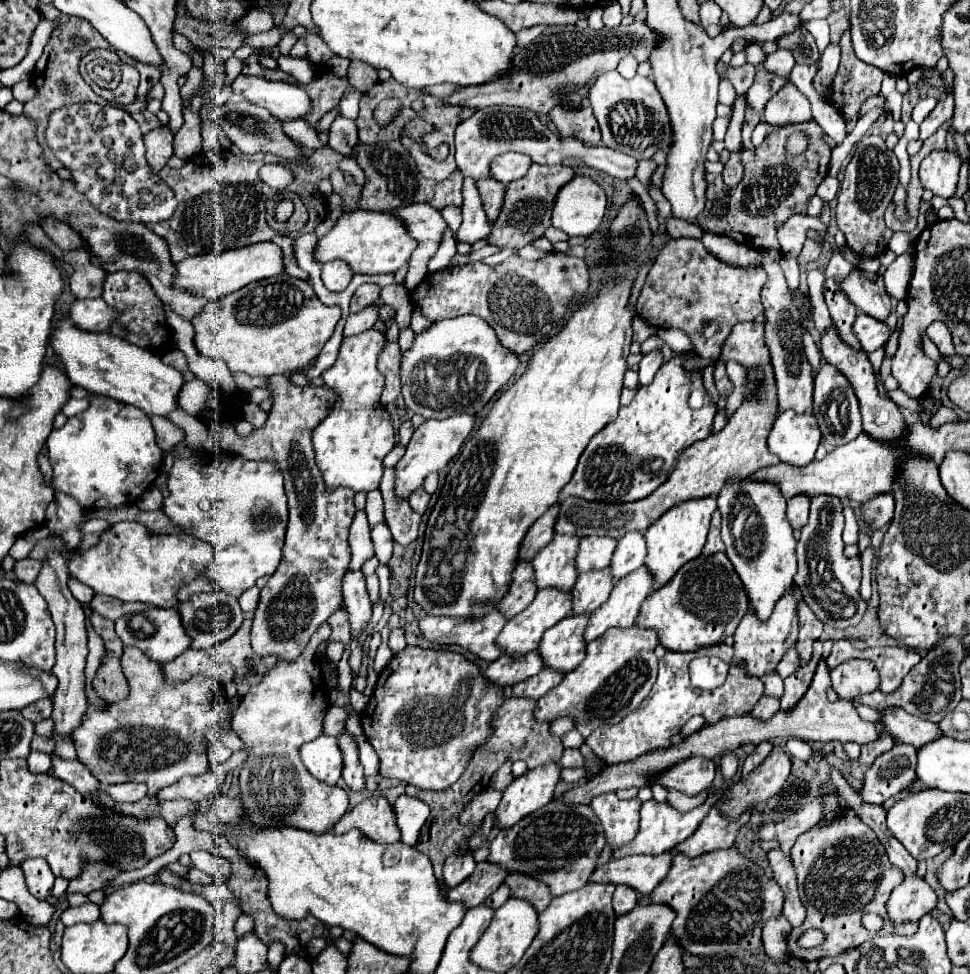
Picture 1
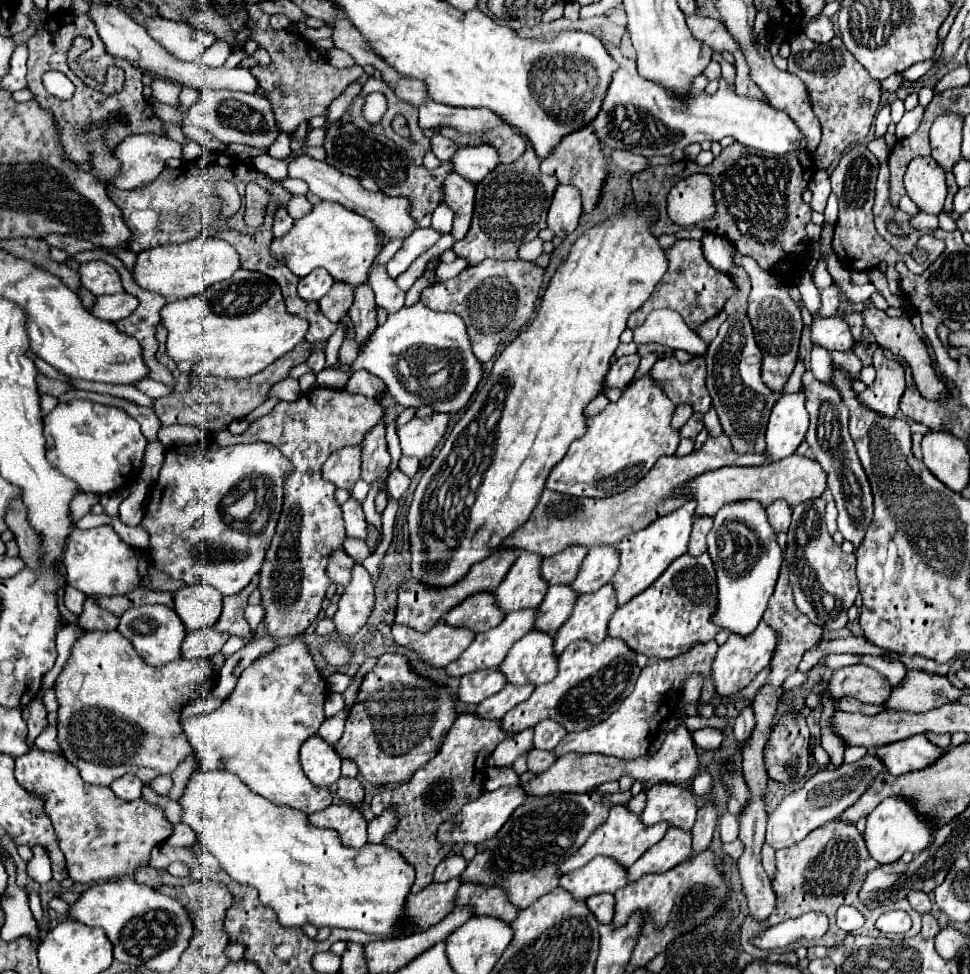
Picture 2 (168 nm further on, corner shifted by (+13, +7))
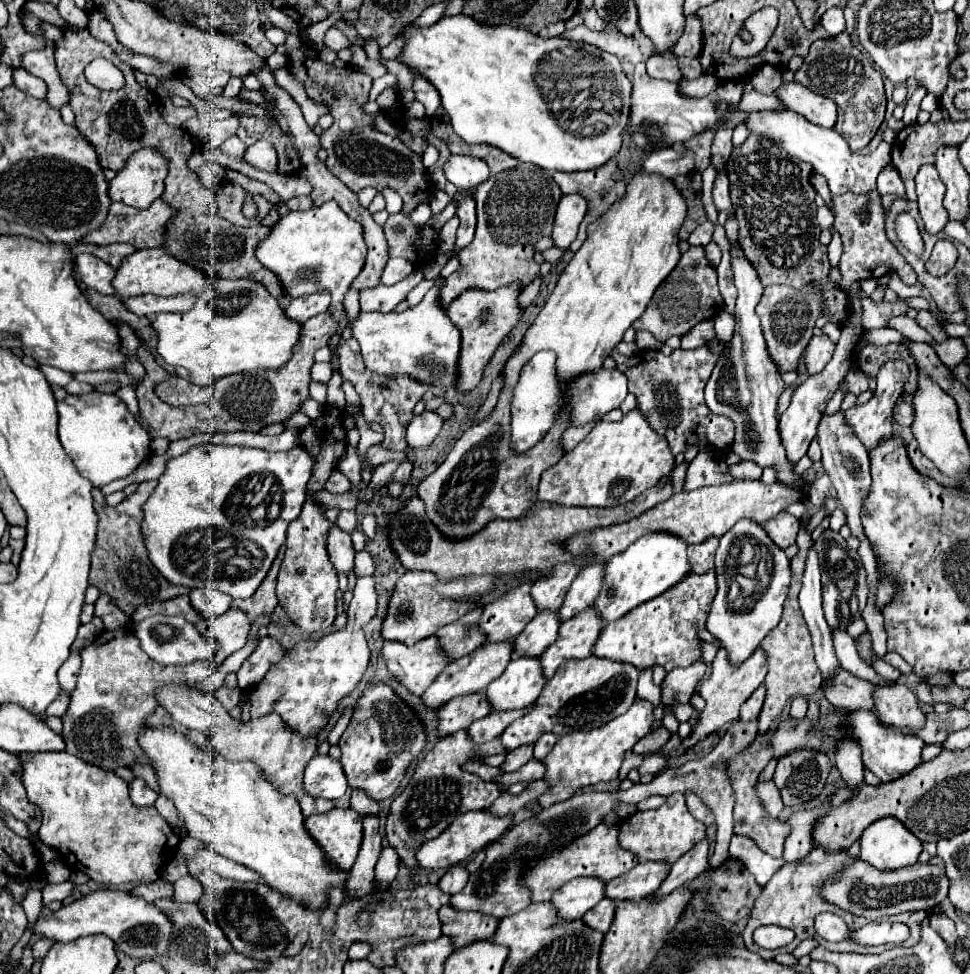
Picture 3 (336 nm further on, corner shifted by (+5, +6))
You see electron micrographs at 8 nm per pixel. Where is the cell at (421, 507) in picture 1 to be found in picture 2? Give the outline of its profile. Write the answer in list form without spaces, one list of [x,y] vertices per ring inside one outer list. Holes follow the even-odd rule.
[[[395,469],[389,473],[389,479],[387,479],[387,493],[393,497],[393,499],[401,499],[409,487],[411,479],[401,471],[401,469]]]

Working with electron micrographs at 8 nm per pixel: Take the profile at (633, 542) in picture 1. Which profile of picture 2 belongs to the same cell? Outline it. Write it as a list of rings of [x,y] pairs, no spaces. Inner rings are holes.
[[[591,547],[585,561],[577,571],[577,579],[571,583],[577,595],[587,595],[609,583],[619,567],[619,555],[615,547]]]

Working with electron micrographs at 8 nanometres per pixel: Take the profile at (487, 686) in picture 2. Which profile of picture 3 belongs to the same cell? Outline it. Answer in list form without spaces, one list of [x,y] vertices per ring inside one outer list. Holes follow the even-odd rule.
[[[471,694],[471,696],[457,696],[449,700],[439,710],[439,734],[449,736],[461,728],[469,728],[473,720],[479,720],[491,712],[491,704],[485,694]]]

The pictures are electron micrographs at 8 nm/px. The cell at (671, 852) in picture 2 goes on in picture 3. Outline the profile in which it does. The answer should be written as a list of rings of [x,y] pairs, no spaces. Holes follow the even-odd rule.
[[[639,862],[633,870],[613,878],[607,884],[607,896],[613,900],[639,900],[653,894],[669,876],[671,864],[667,862]]]

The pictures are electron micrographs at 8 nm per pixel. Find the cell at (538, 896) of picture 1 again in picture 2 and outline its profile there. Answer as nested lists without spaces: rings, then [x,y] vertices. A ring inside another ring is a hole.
[[[463,883],[457,891],[455,907],[473,907],[473,915],[493,915],[505,923],[517,917],[517,907],[513,907],[499,887],[483,887],[475,883]]]

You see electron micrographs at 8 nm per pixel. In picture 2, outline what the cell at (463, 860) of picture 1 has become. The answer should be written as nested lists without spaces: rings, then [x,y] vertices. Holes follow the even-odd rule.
[[[451,855],[451,857],[445,857],[437,869],[435,869],[435,881],[437,883],[445,883],[453,877],[459,877],[467,867],[467,861],[461,857],[461,855]]]

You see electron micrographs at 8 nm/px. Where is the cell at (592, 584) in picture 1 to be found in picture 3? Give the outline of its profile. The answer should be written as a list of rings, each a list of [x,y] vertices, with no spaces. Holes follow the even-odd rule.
[[[541,610],[525,626],[525,630],[519,636],[515,636],[515,640],[513,640],[515,652],[517,654],[527,654],[527,656],[535,656],[535,654],[539,656],[539,654],[543,654],[543,650],[549,648],[557,640],[559,626],[561,626],[559,612]]]

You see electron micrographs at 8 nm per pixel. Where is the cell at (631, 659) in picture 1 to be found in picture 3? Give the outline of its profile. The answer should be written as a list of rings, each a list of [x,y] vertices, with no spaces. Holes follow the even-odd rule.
[[[589,656],[585,660],[575,660],[575,658],[567,660],[565,664],[561,664],[561,668],[555,672],[555,676],[549,678],[549,684],[539,694],[535,708],[531,712],[527,712],[523,718],[509,724],[509,728],[505,728],[505,732],[501,734],[501,742],[505,744],[507,750],[513,750],[523,744],[533,744],[543,732],[555,732],[557,736],[563,736],[563,734],[571,734],[577,730],[599,728],[601,724],[607,724],[609,720],[621,716],[629,710],[629,706],[633,704],[633,700],[637,696],[635,694],[637,678],[639,678],[639,668],[635,668],[633,664],[615,662],[615,660],[599,658],[599,656]]]

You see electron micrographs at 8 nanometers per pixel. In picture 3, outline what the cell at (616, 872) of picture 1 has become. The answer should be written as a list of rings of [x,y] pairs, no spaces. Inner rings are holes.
[[[581,876],[561,886],[553,894],[551,902],[555,904],[561,918],[565,920],[583,918],[583,914],[605,896],[605,888],[607,888],[605,880],[597,876]]]

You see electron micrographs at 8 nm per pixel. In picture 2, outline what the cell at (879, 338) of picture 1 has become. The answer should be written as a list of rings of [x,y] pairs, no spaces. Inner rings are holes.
[[[823,317],[811,325],[811,343],[829,351],[847,351],[853,347],[849,325],[837,317]]]

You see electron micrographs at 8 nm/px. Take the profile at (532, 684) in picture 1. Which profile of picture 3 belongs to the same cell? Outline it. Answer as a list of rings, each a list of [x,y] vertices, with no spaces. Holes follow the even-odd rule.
[[[525,706],[521,710],[493,710],[489,716],[481,718],[481,720],[475,720],[467,732],[469,736],[475,740],[475,742],[487,742],[487,740],[493,740],[495,736],[501,736],[501,732],[517,718],[521,718],[523,714],[527,714],[529,710],[533,708],[531,706]]]

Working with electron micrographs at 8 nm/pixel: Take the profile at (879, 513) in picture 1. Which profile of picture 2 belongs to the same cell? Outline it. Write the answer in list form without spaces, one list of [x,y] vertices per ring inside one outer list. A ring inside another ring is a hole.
[[[809,369],[803,373],[803,389],[807,395],[807,413],[811,419],[805,441],[809,443],[817,463],[821,463],[827,475],[827,487],[833,493],[833,499],[839,509],[839,517],[837,517],[839,531],[843,533],[845,541],[853,543],[853,553],[855,553],[873,517],[873,495],[871,495],[867,475],[859,463],[853,439],[847,429],[849,409],[845,407],[839,391],[831,385],[817,381]]]

